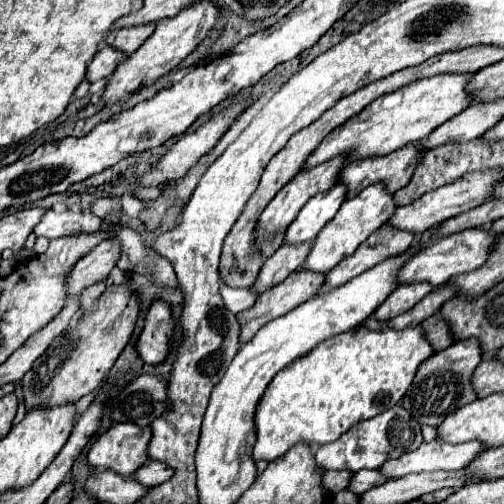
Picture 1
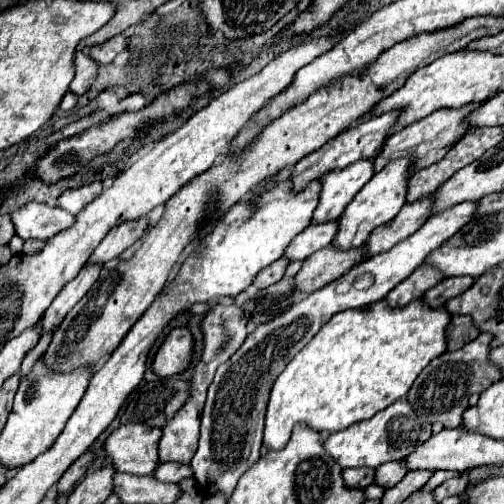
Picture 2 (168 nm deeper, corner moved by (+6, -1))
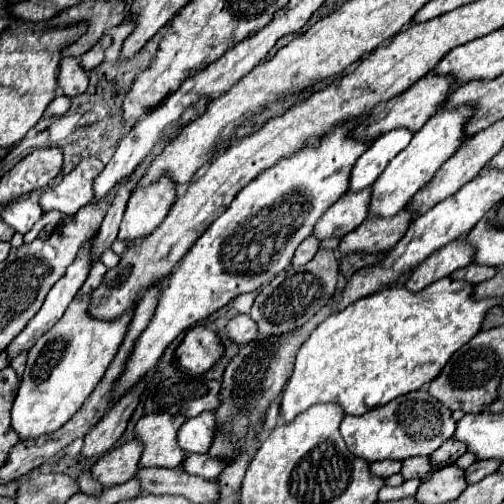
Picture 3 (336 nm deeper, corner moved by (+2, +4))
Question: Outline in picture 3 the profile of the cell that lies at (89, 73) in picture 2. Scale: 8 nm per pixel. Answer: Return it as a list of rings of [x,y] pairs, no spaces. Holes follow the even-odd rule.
[[[64,57],[60,61],[60,75],[58,75],[58,87],[68,97],[82,95],[88,89],[88,73],[80,65],[76,57]]]

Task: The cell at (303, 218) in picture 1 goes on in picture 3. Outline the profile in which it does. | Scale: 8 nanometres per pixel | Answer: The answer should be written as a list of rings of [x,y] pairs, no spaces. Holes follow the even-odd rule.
[[[394,129],[392,133],[378,137],[354,163],[348,181],[348,191],[360,191],[364,187],[370,187],[384,171],[388,161],[396,157],[410,143],[410,139],[412,133],[408,129]]]

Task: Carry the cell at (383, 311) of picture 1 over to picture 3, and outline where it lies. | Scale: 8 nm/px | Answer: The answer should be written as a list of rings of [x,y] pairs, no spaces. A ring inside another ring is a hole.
[[[464,241],[448,243],[446,247],[432,253],[426,261],[422,261],[410,275],[410,279],[404,283],[408,291],[422,291],[426,285],[448,277],[452,271],[462,269],[472,261],[472,249],[464,245]]]

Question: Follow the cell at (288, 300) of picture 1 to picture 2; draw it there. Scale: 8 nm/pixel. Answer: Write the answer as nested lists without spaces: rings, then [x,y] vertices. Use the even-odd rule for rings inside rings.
[[[326,246],[306,258],[302,270],[296,274],[296,290],[306,294],[316,292],[318,288],[334,282],[342,274],[346,274],[352,266],[360,264],[366,256],[364,246],[352,250],[340,250],[334,246]]]

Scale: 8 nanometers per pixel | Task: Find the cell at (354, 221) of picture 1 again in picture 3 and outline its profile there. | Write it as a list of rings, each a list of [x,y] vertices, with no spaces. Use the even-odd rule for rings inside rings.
[[[460,107],[456,111],[442,111],[434,117],[430,117],[426,121],[426,125],[414,133],[410,145],[404,147],[388,163],[388,167],[380,173],[380,177],[372,183],[372,199],[370,199],[370,207],[368,207],[368,217],[376,217],[376,215],[378,217],[392,217],[398,211],[402,211],[406,207],[406,203],[414,197],[414,193],[422,185],[426,185],[428,179],[432,179],[436,169],[446,159],[450,159],[452,153],[456,153],[456,149],[462,143],[462,127],[468,117],[470,117],[468,107]]]

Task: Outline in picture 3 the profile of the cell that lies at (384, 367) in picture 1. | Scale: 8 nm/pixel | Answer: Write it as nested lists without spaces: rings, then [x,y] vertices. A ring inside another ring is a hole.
[[[446,277],[418,293],[404,287],[388,287],[380,293],[358,299],[344,311],[332,313],[312,331],[296,353],[294,371],[280,399],[280,415],[284,417],[284,423],[290,423],[298,413],[316,403],[336,403],[346,415],[364,415],[370,409],[386,405],[388,401],[432,381],[432,377],[436,377],[446,365],[448,357],[480,331],[484,313],[498,305],[498,301],[490,299],[474,301],[472,293],[474,287],[466,281],[452,281]]]

